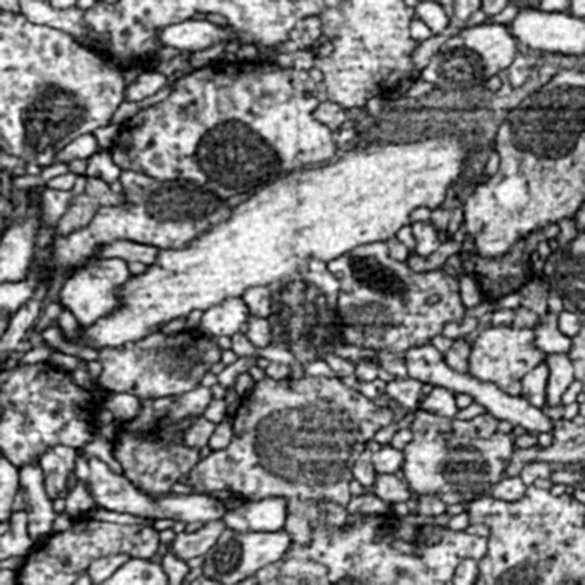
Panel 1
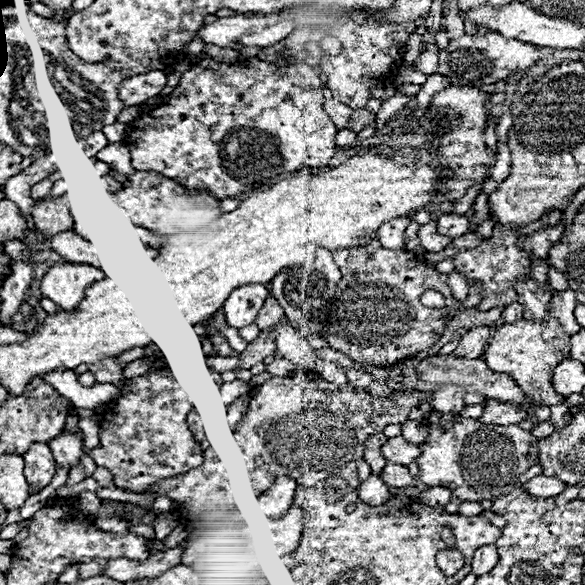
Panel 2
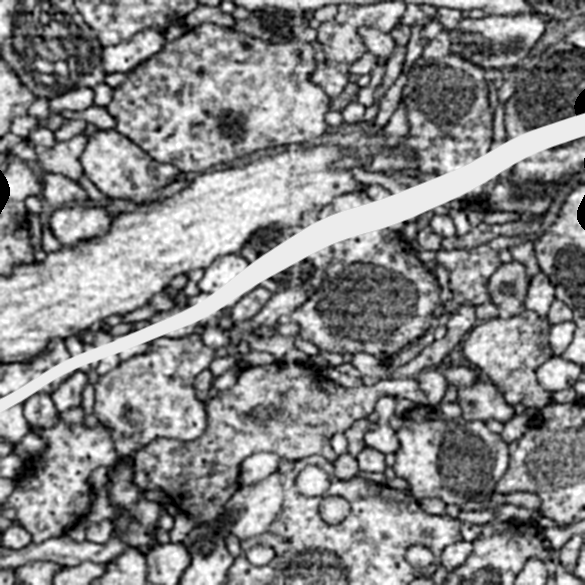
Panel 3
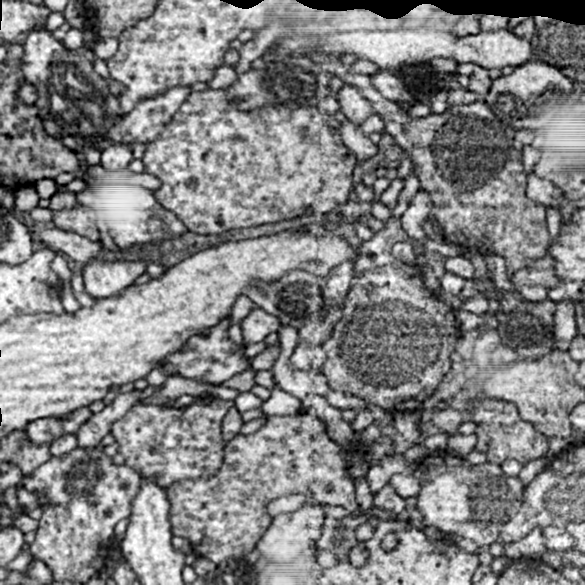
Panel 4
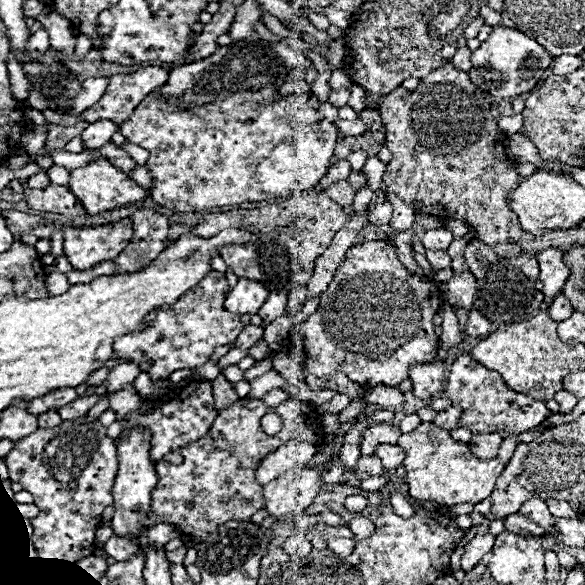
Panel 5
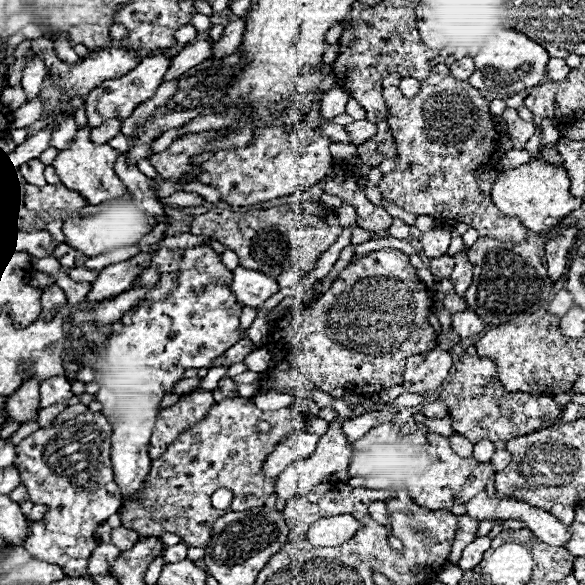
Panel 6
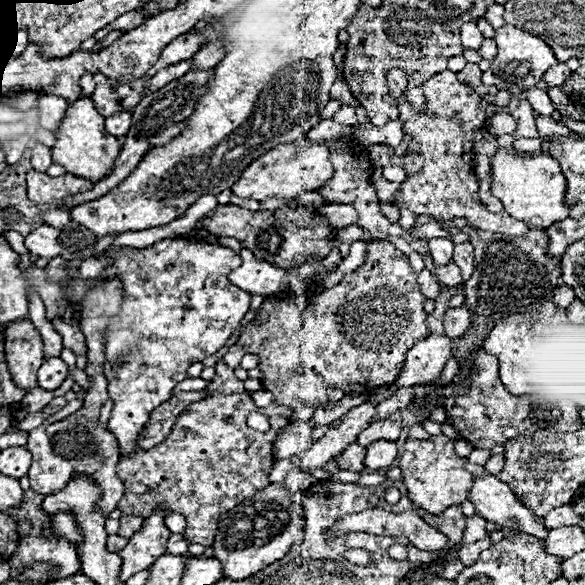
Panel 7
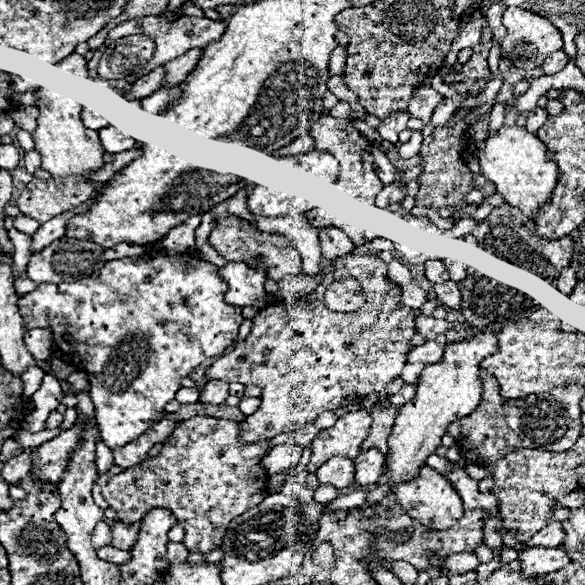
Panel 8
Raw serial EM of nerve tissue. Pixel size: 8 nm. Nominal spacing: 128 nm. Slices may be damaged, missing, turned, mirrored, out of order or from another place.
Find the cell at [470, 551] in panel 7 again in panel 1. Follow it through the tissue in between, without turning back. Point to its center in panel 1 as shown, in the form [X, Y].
[466, 573]

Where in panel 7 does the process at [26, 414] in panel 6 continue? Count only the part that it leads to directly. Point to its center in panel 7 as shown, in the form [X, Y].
[24, 349]

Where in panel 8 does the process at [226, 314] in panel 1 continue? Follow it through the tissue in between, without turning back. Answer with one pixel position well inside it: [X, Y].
[247, 289]

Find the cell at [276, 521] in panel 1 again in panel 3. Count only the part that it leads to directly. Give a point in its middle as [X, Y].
[255, 469]

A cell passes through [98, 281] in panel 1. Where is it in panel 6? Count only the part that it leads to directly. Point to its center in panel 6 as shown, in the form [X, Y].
[92, 236]

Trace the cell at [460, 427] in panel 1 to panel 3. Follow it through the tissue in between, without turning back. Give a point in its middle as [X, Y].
[485, 401]

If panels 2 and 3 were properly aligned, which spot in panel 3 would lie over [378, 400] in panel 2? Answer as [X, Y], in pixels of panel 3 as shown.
[367, 387]

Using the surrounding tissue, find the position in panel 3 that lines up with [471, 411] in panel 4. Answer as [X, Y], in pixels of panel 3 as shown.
[449, 368]

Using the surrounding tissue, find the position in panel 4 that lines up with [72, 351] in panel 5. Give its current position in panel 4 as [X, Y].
[88, 370]

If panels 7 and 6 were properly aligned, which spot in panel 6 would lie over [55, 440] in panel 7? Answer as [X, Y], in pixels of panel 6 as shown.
[54, 447]

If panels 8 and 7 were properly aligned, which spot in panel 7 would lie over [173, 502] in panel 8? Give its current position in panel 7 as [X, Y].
[180, 483]

